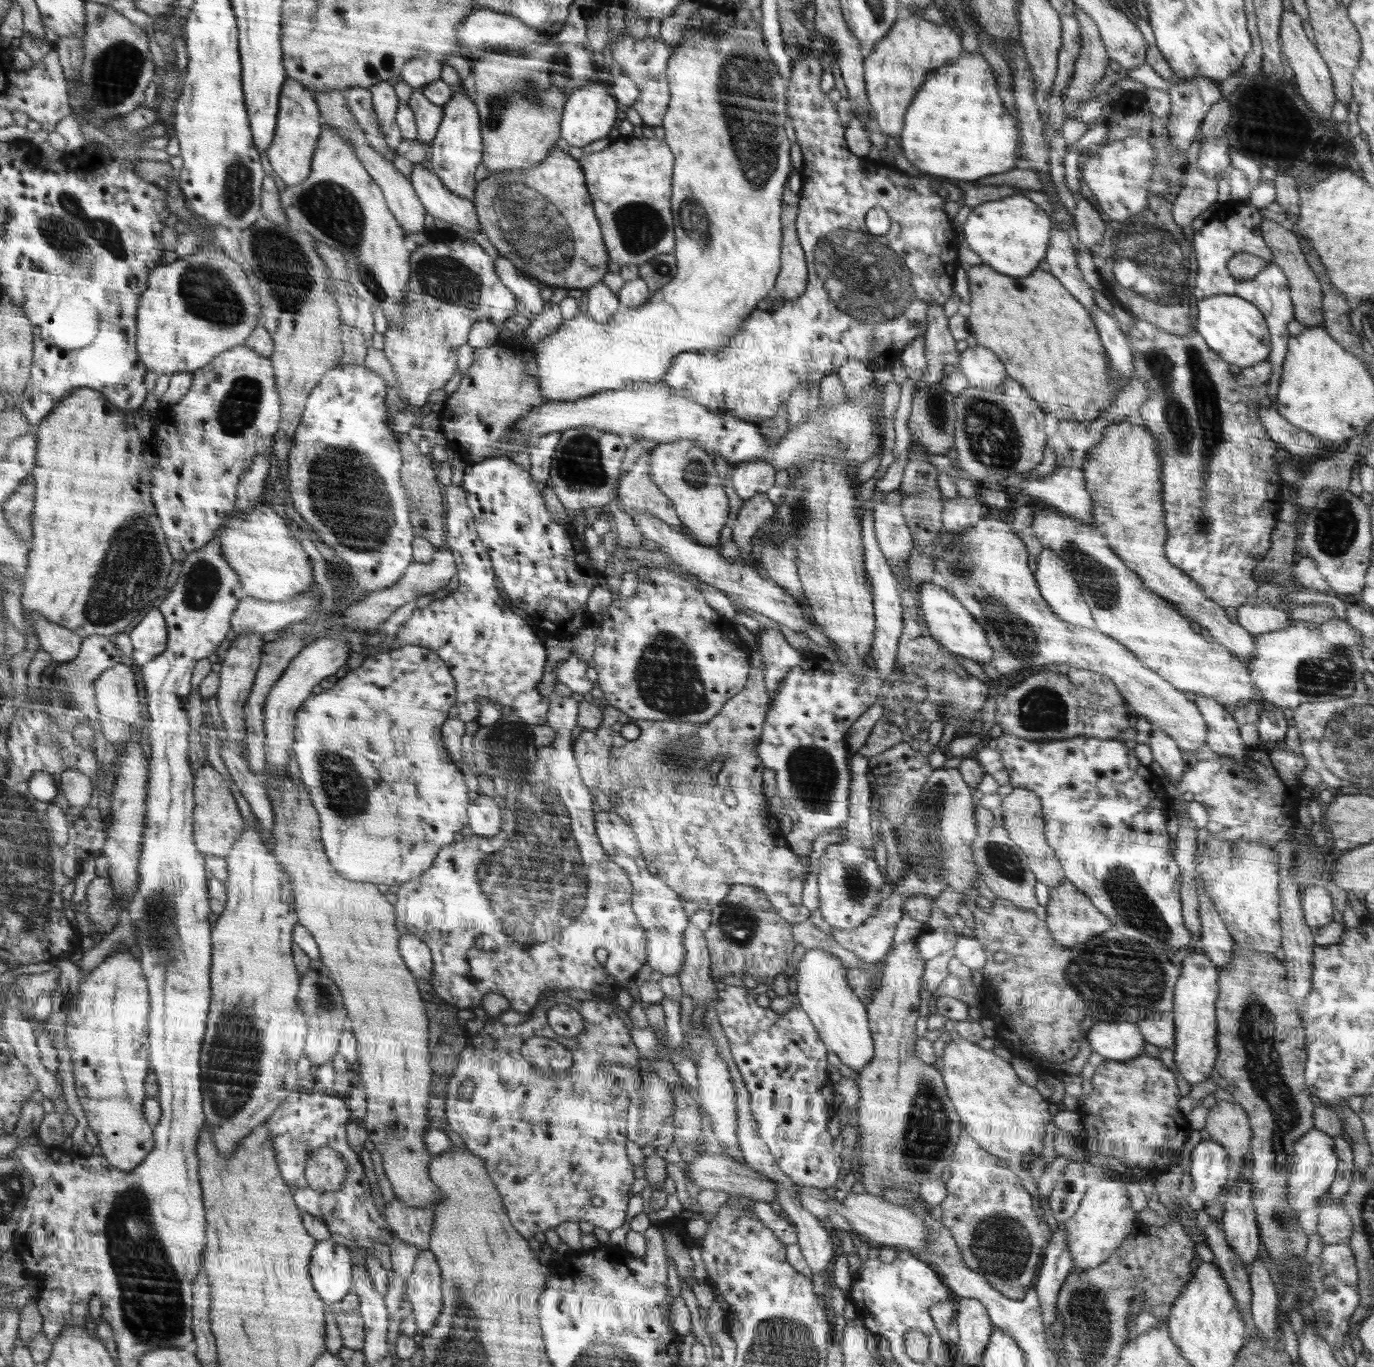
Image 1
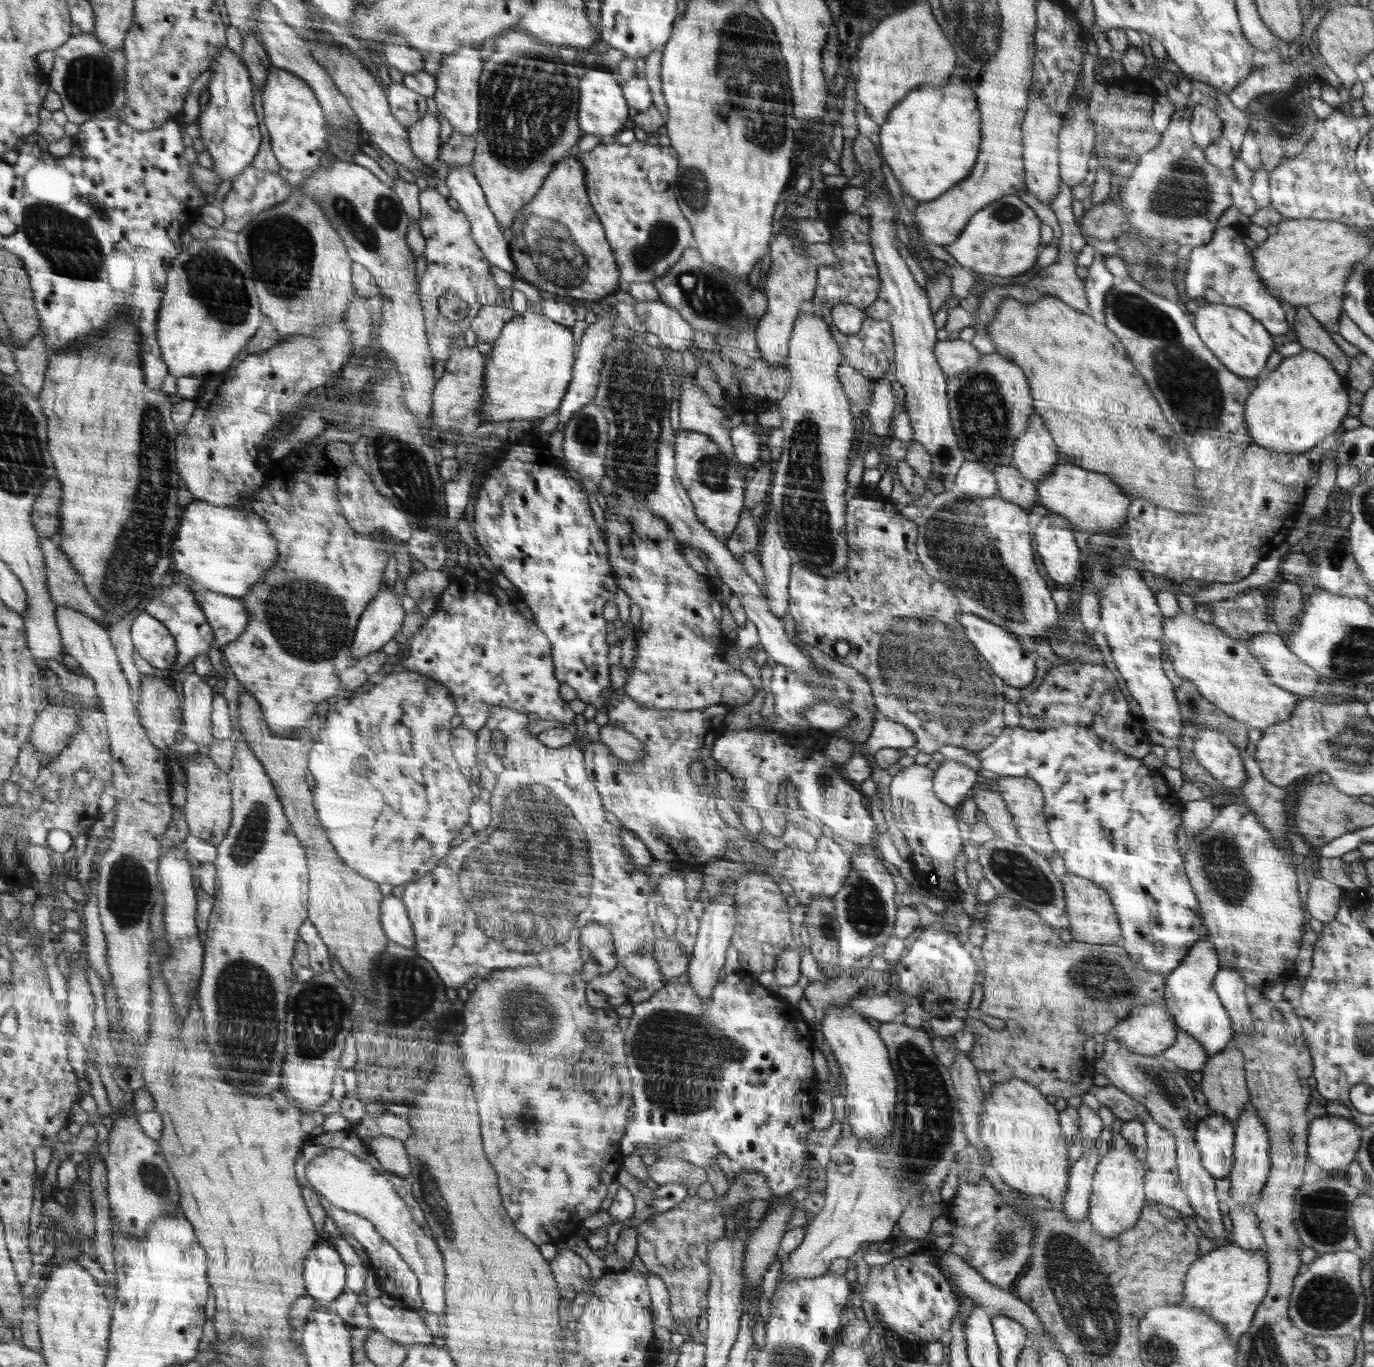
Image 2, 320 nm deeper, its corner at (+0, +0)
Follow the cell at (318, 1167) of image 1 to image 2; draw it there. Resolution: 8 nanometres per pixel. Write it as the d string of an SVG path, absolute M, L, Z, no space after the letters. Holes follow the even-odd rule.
M331 1148L324 1154L311 1160L306 1167L306 1178L312 1188L325 1196L338 1208L346 1212L354 1211L367 1218L375 1225L376 1232L384 1240L395 1246L402 1257L419 1278L420 1295L423 1300L423 1310L427 1313L439 1315L444 1313L444 1266L438 1246L430 1232L420 1224L410 1212L409 1206L396 1193L394 1185L384 1173L374 1169L366 1160L360 1160L354 1153L340 1148Z

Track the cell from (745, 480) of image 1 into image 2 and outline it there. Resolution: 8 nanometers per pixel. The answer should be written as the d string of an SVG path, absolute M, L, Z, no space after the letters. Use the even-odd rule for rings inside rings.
M756 422L756 426L742 424L732 428L730 432L735 457L752 469L760 463L760 445L766 442L762 435L763 429L764 426L760 426Z

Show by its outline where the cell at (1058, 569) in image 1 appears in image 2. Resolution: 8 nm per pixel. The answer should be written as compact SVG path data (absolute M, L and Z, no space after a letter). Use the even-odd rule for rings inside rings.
M1050 512L1035 527L1036 548L1046 568L1046 577L1068 584L1081 576L1080 553L1074 539L1074 526L1064 515Z

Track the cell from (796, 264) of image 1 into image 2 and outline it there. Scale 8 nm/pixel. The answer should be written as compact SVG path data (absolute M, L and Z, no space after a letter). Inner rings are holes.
M778 230L776 240L772 241L770 258L772 265L766 275L765 295L767 296L766 314L759 321L756 330L759 349L768 365L779 366L786 363L792 332L795 322L802 312L802 307L809 305L818 287L818 270L823 266L839 264L839 257L835 255L830 243L805 244L795 240L794 236L787 236Z

